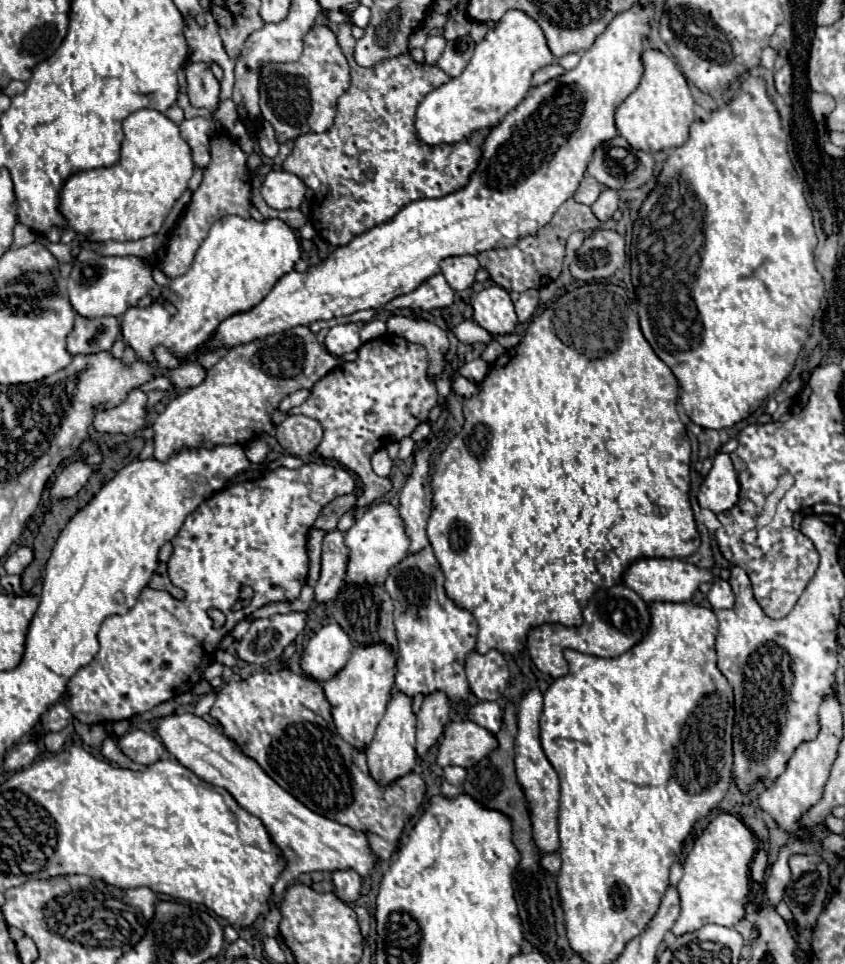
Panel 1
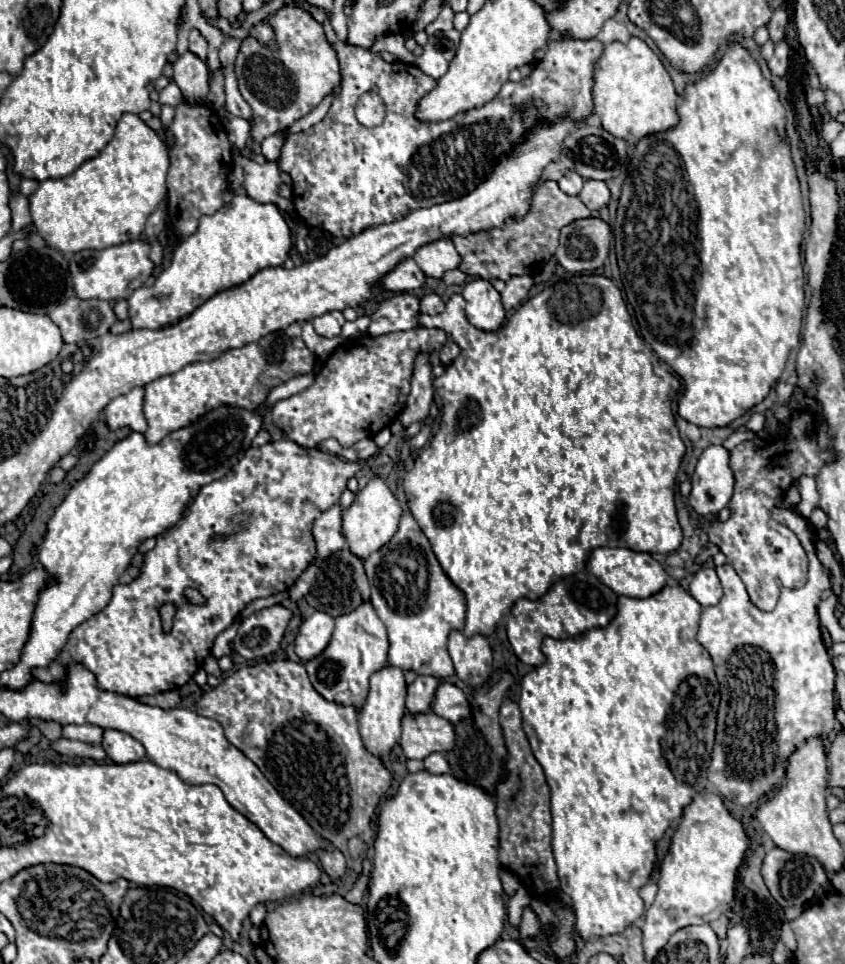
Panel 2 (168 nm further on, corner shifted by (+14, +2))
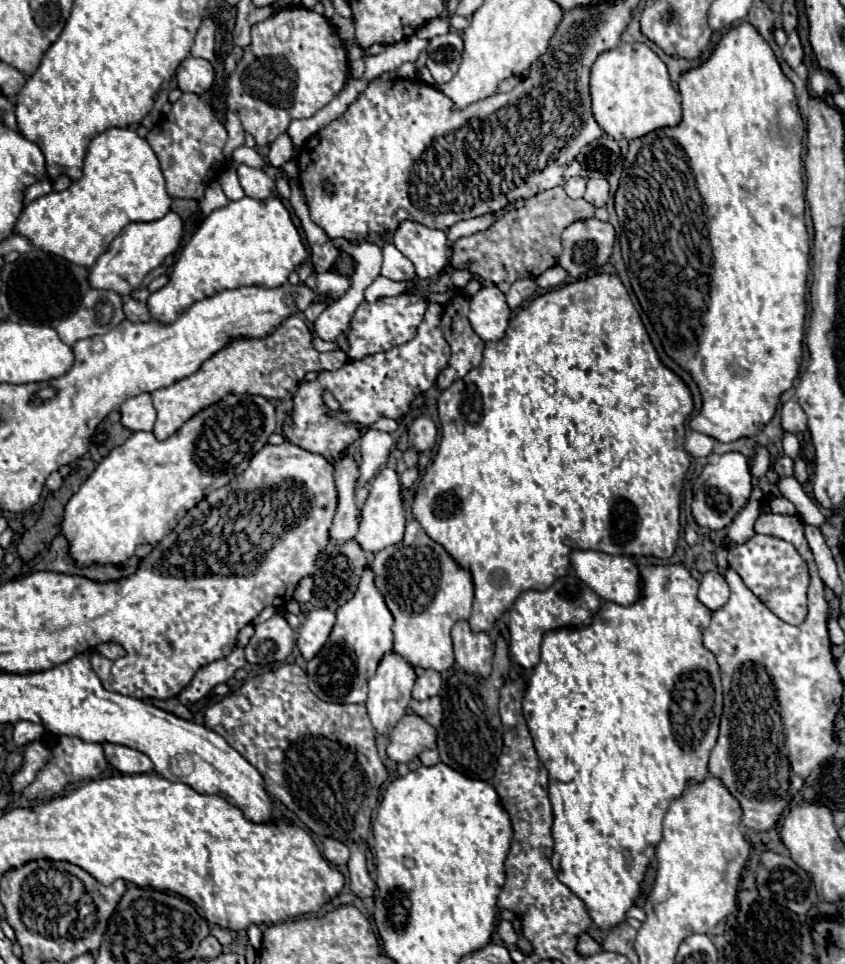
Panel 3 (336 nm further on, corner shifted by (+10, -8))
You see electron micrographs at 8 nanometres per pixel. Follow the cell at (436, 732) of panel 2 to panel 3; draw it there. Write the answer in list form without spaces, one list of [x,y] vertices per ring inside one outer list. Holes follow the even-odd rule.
[[[415,712],[405,714],[389,736],[387,756],[395,762],[413,762],[423,750],[437,748],[437,730]]]

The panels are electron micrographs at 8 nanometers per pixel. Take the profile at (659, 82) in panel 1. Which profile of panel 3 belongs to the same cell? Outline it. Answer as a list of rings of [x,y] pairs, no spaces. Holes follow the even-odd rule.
[[[619,44],[603,52],[591,68],[591,98],[597,124],[617,142],[641,138],[657,128],[681,122],[681,96],[669,80],[667,66],[647,44]]]

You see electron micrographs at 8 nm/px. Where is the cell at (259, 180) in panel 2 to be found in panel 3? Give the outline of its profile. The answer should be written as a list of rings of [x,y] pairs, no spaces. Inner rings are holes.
[[[239,164],[237,176],[239,176],[239,182],[241,182],[241,186],[249,198],[265,200],[265,198],[273,196],[273,192],[275,192],[275,180],[259,168]]]

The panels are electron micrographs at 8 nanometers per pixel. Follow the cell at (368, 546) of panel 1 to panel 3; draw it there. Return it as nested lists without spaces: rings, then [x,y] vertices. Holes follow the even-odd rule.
[[[385,468],[381,470],[375,480],[371,482],[369,498],[361,508],[361,520],[359,520],[359,530],[355,540],[361,544],[365,552],[379,552],[387,546],[393,546],[403,540],[403,530],[405,530],[405,510],[403,510],[403,500],[401,500],[401,486],[399,486],[399,476],[395,470]]]

